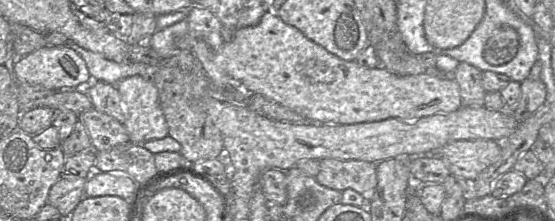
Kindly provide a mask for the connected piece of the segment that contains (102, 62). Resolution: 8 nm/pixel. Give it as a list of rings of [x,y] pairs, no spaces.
[[[67,41],[66,44],[66,47],[73,49],[84,60],[93,81],[102,81],[116,85],[119,81],[134,75],[149,77],[152,80],[154,70],[161,68],[152,67],[152,65],[140,62],[116,63],[98,53],[88,51],[71,41]]]

